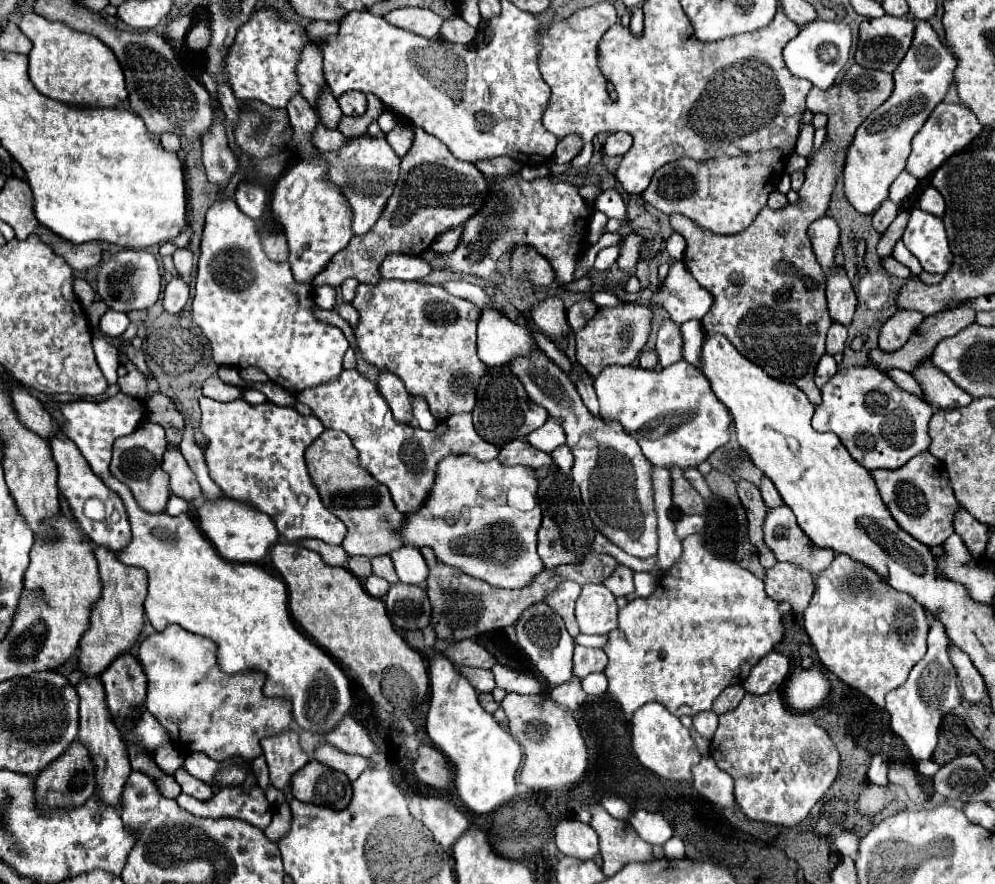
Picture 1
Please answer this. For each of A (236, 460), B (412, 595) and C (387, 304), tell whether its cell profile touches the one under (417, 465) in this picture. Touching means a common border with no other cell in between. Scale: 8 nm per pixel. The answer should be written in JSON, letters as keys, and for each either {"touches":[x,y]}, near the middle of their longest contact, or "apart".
{"A":{"touches":[319,420]},"B":"apart","C":{"touches":[454,414]}}

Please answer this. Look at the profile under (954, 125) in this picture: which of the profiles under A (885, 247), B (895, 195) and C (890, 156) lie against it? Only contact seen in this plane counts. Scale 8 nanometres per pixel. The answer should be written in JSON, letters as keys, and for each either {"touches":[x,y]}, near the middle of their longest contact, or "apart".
{"A":"apart","B":{"touches":[912,174]},"C":{"touches":[918,131]}}

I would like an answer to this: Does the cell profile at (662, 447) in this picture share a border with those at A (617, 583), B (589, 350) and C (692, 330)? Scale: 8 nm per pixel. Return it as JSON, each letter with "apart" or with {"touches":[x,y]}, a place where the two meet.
{"A":"apart","B":{"touches":[611,365]},"C":{"touches":[690,362]}}

